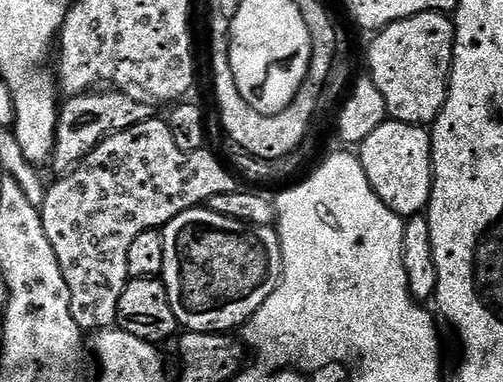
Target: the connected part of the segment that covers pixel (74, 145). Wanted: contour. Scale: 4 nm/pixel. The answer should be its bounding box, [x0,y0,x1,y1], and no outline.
[49,88,153,176]

